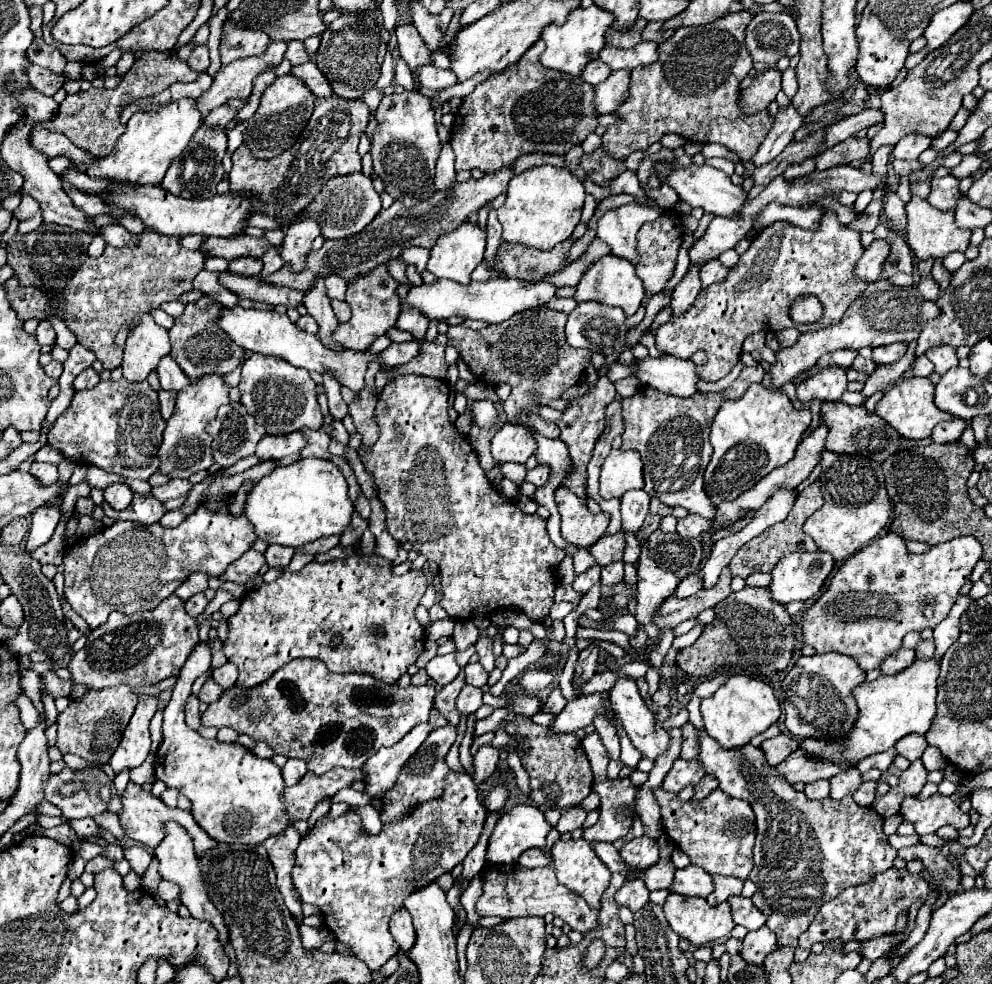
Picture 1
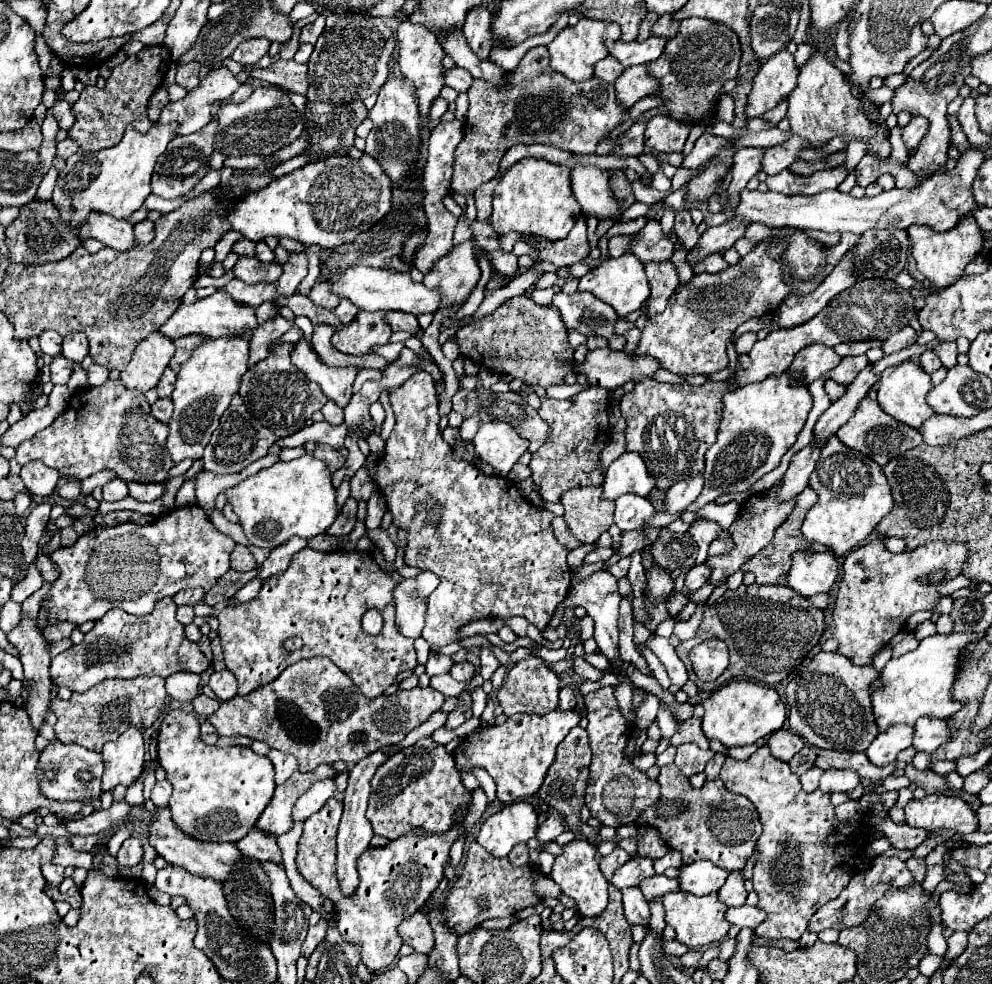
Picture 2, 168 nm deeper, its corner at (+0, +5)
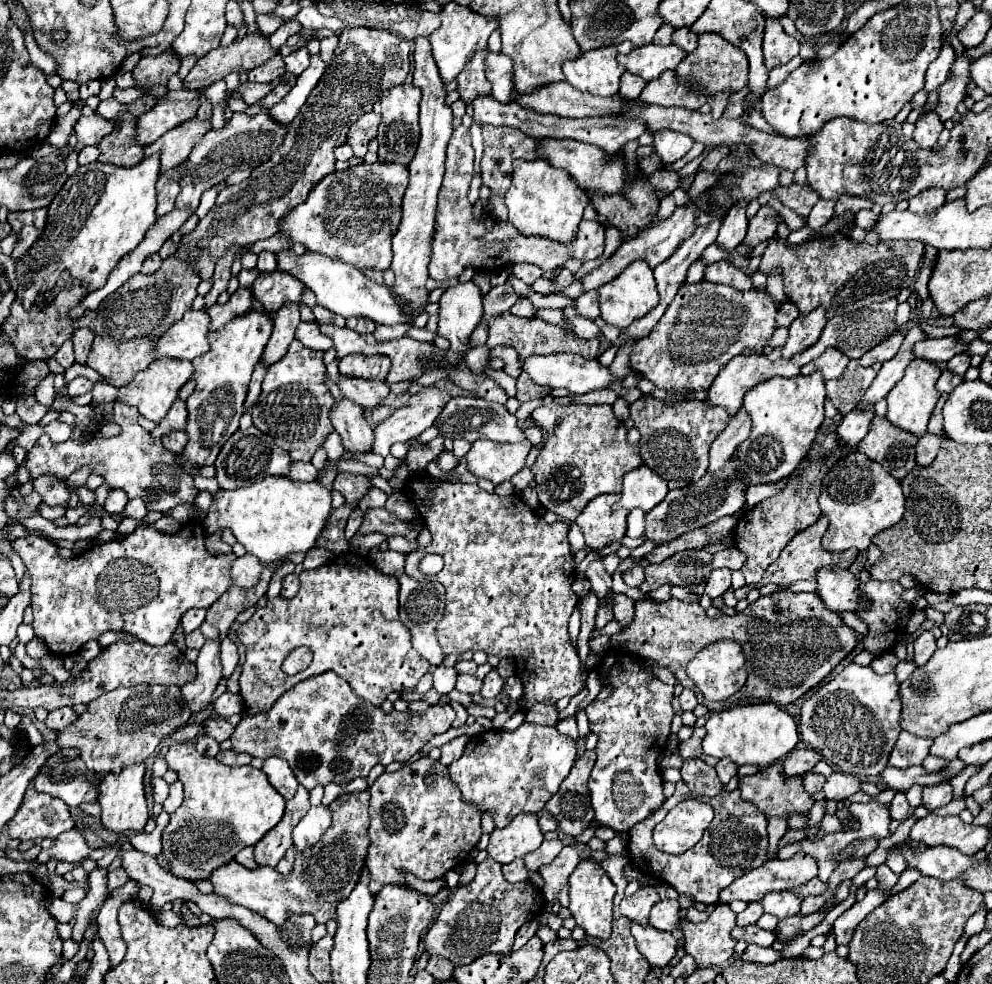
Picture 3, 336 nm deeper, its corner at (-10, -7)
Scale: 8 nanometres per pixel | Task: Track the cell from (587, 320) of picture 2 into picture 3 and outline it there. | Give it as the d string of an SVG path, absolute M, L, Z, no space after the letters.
M588 291L588 293L580 295L578 299L574 299L574 305L572 307L584 319L594 321L596 317L600 317L600 311L598 311L598 293L596 291Z

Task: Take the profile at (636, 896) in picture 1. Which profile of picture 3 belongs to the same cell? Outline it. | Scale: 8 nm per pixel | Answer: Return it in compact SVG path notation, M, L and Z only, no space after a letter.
M632 923L632 937L636 939L638 951L648 959L650 965L664 967L676 953L676 939L672 933L654 931L650 925L642 927L640 923Z

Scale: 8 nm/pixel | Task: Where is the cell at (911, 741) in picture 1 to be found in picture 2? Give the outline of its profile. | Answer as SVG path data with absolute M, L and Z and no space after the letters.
M922 717L916 721L916 733L914 733L914 747L924 753L934 753L940 745L948 743L952 739L954 731L948 723L948 719L936 719L936 717Z

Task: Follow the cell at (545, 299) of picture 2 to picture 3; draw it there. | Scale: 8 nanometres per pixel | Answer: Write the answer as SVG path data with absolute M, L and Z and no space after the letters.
M528 297L518 299L518 301L510 307L510 311L512 311L514 315L518 315L518 317L534 317L534 315L536 315L536 307L532 305L532 301L530 301Z

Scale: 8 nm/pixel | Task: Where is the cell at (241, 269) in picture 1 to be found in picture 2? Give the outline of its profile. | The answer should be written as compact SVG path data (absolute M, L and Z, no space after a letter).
M240 257L234 267L234 277L246 285L256 283L274 283L282 275L280 263L260 263L256 257Z

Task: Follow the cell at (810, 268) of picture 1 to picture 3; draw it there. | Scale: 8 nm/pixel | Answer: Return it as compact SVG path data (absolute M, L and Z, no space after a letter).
M700 281L678 289L674 301L646 339L638 339L630 365L660 389L710 389L718 371L746 347L762 353L774 333L778 303L766 289L738 291L728 285Z

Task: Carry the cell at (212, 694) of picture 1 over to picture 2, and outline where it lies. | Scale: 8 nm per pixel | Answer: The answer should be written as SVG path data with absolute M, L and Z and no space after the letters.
M200 693L200 695L192 701L192 707L194 707L194 711L196 711L198 715L208 717L208 715L212 715L212 713L216 711L216 707L220 707L220 705L218 705L218 701L214 701L214 699L210 699L210 697L206 697L206 695Z

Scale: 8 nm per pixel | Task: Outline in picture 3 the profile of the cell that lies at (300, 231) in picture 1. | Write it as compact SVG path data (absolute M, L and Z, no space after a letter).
M286 303L286 307L282 307L282 311L274 313L272 321L274 321L274 327L272 327L272 337L264 349L264 355L262 355L262 361L266 365L272 365L276 361L280 361L290 343L294 341L294 331L300 323L300 313L298 313L298 307L300 305L294 305L294 303Z

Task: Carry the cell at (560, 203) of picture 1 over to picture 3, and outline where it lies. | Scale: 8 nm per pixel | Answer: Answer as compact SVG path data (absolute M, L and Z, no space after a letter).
M544 159L514 161L512 187L506 193L506 207L508 207L508 221L522 235L544 235L546 239L558 243L572 243L588 203L590 199L582 195L582 191L566 171L550 167L550 163L546 163Z

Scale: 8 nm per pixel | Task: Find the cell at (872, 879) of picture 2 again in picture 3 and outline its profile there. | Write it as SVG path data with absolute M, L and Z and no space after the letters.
M888 865L878 867L876 879L878 879L878 891L892 891L894 885L898 883L898 875L894 871L890 871Z

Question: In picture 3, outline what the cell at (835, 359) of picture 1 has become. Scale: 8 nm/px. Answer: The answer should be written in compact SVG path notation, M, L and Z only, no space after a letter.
M894 333L894 335L888 337L886 341L882 341L880 345L876 345L876 347L870 349L868 353L864 353L864 355L860 357L860 365L874 365L876 361L884 363L884 361L892 359L892 357L898 353L898 349L900 349L902 339L904 339L902 333Z

